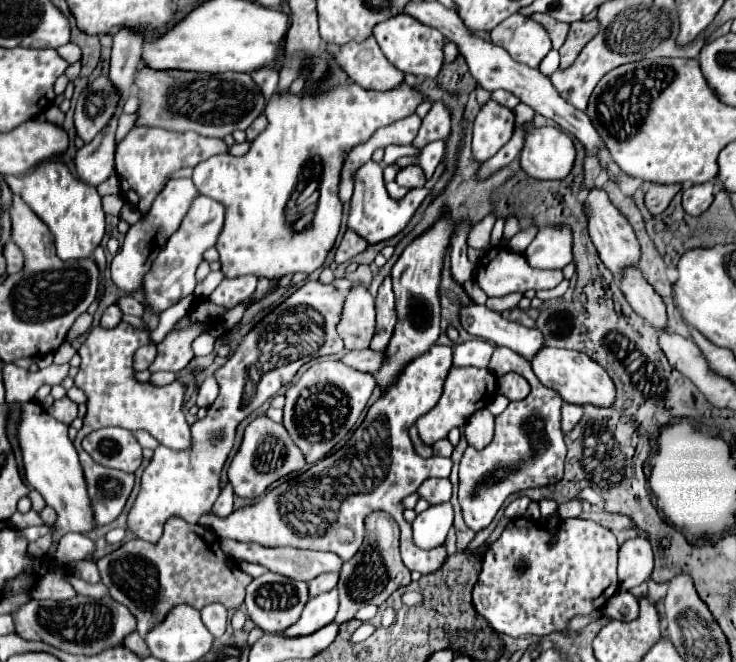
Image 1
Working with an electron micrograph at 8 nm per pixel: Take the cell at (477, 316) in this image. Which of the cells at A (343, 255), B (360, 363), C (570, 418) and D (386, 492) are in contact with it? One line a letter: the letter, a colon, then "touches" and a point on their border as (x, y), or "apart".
A: apart
B: apart
C: apart
D: apart

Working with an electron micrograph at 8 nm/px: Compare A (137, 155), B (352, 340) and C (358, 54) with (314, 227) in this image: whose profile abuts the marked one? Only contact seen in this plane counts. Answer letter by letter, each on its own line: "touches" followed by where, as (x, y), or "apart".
A: touches (210, 156)
B: apart
C: touches (376, 89)

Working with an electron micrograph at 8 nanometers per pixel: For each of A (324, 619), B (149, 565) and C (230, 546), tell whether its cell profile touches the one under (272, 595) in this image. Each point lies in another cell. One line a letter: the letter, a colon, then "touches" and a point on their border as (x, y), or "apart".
A: touches (298, 617)
B: touches (245, 592)
C: touches (286, 576)

